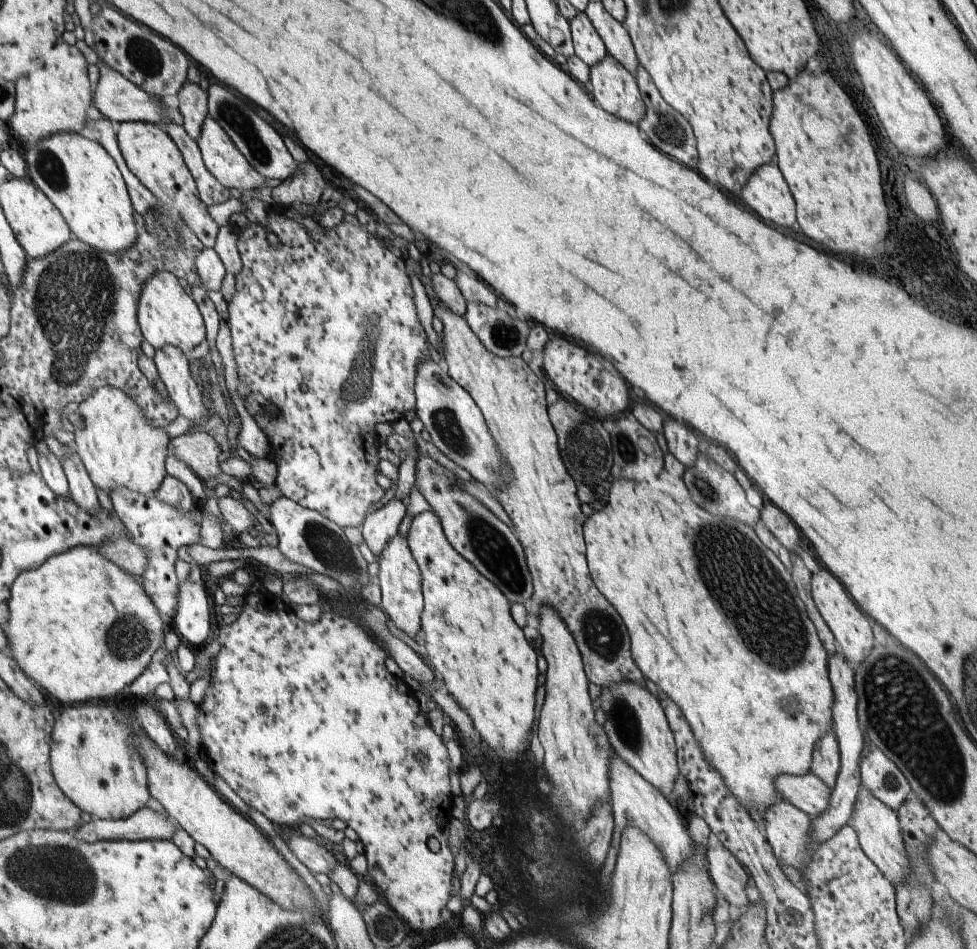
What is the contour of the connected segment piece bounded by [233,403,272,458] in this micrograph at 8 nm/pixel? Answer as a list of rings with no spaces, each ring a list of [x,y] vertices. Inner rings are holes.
[[[235,403],[233,406],[236,410],[235,413],[240,416],[242,423],[236,443],[240,444],[244,450],[247,450],[256,458],[267,458],[272,448],[265,432],[258,426],[258,423],[243,403]]]

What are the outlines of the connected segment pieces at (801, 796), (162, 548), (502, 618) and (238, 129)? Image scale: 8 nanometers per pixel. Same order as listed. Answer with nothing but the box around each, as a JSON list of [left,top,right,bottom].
[[773,770,832,817],[109,486,201,621],[407,511,540,761],[208,84,298,180]]

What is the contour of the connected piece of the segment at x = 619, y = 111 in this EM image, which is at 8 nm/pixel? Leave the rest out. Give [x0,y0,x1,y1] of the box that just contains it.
[589,55,646,126]

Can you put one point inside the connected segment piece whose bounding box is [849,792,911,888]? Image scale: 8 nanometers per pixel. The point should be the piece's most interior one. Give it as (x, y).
(877, 827)

